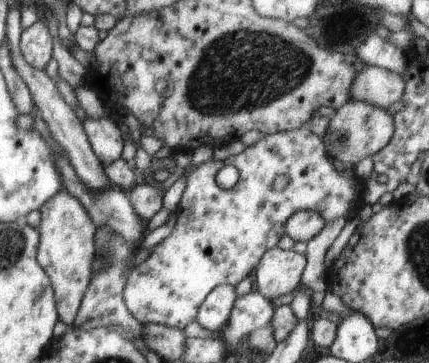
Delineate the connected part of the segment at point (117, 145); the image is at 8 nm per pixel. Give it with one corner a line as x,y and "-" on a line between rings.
109,113
102,118
90,118
81,114
82,124
94,154
103,166
120,159
124,150
124,138
119,123

